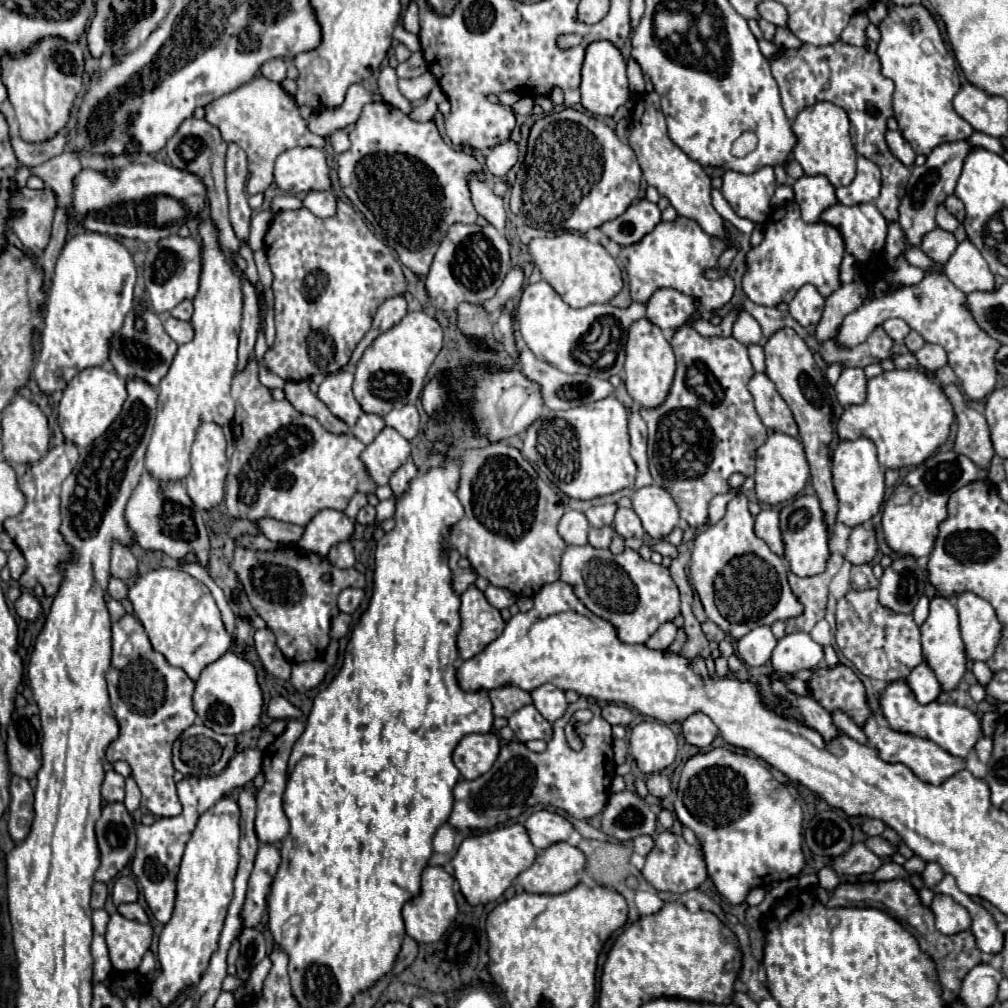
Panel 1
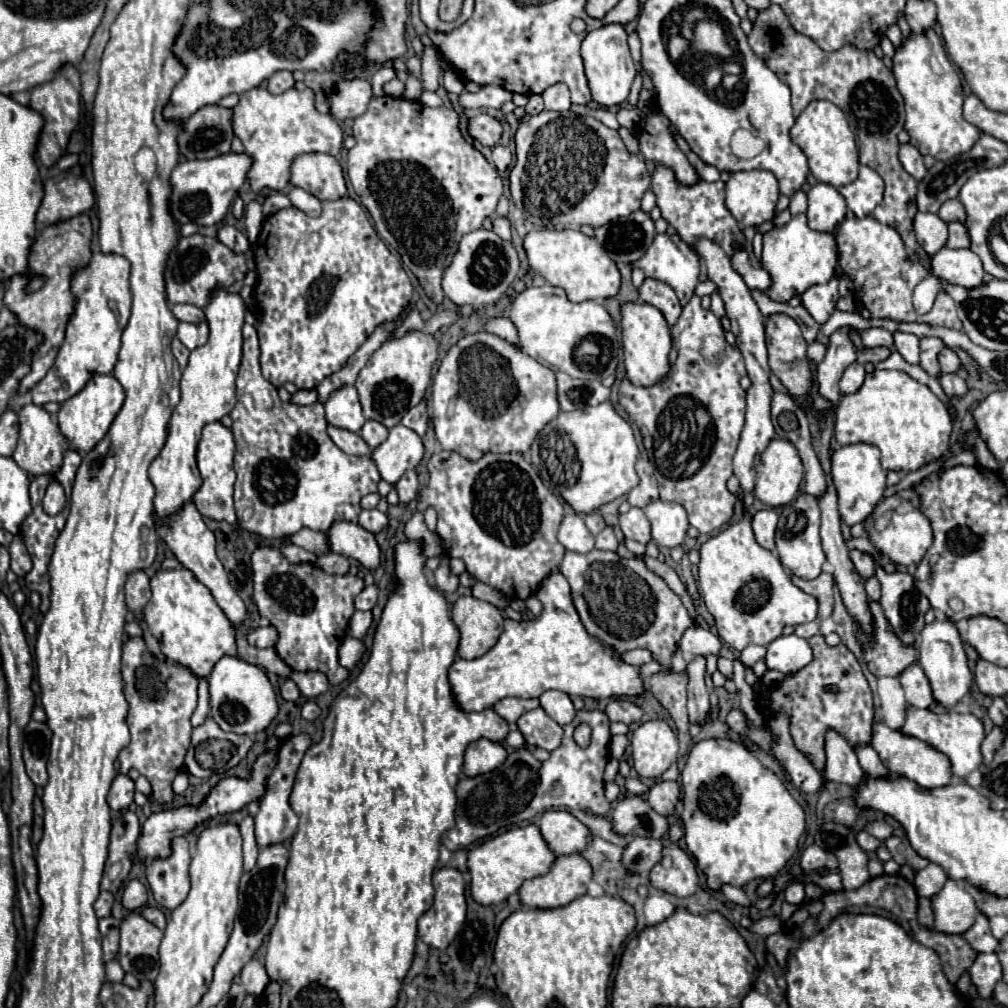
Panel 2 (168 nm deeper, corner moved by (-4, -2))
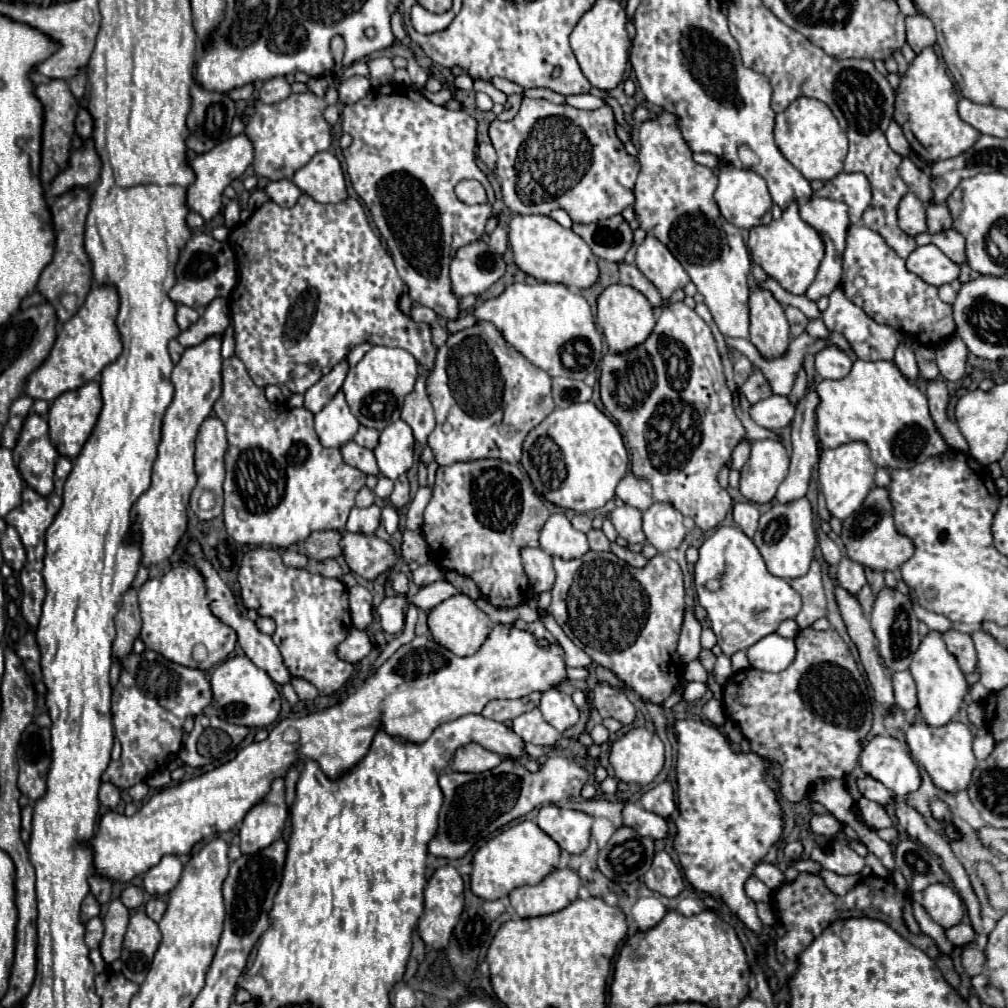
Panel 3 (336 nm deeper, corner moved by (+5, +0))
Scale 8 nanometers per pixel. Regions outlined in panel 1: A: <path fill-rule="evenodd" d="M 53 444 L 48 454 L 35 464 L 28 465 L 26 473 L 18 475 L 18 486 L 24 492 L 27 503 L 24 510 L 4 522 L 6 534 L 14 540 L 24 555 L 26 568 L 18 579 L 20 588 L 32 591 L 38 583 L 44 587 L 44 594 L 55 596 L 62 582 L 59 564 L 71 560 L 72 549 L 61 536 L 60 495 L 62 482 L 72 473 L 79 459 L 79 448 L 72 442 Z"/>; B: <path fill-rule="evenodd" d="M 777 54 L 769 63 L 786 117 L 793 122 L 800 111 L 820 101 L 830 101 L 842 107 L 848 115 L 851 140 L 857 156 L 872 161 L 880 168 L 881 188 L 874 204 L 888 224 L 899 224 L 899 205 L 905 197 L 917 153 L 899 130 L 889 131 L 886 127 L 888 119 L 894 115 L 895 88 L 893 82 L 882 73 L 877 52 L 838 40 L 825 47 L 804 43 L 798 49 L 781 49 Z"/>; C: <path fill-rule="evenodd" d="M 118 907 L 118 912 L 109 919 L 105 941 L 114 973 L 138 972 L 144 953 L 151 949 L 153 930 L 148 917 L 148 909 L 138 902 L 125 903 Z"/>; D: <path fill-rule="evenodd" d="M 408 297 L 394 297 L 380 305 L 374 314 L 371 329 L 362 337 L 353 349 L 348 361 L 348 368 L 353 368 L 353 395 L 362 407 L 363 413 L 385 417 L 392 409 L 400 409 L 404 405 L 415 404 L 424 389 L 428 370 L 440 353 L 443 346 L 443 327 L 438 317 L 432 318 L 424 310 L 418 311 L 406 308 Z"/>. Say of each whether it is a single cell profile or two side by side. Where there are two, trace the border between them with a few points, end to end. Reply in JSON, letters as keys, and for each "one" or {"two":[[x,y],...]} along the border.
{"A":"one","B":{"two":[[888,129],[884,135],[887,147],[902,163],[910,168]]},"C":{"two":[[117,912],[132,920],[148,924]]},"D":{"two":[[408,309],[395,324],[382,332],[363,351],[353,368]]}}

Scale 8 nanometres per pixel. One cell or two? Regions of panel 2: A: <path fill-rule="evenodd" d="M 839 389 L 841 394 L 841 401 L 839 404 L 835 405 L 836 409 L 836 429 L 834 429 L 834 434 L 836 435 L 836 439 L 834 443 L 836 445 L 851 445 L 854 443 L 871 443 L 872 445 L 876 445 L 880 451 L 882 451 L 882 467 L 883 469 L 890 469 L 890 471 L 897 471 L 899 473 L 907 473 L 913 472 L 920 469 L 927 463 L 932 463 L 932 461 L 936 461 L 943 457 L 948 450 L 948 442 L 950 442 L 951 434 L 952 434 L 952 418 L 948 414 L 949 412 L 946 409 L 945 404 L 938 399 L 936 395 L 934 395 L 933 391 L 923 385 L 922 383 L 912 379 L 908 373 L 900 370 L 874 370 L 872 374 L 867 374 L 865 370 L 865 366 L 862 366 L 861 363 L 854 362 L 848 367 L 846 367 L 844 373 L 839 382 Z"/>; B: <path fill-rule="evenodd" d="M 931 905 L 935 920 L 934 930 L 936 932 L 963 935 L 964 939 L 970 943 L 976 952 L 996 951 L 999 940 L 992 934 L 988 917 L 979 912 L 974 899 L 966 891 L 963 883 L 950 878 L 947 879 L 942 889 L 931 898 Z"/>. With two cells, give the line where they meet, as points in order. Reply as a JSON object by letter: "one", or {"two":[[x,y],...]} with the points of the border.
{"A":{"two":[[866,373],[863,382],[855,392],[841,395]]},"B":{"two":[[979,912],[972,923],[963,934]]}}

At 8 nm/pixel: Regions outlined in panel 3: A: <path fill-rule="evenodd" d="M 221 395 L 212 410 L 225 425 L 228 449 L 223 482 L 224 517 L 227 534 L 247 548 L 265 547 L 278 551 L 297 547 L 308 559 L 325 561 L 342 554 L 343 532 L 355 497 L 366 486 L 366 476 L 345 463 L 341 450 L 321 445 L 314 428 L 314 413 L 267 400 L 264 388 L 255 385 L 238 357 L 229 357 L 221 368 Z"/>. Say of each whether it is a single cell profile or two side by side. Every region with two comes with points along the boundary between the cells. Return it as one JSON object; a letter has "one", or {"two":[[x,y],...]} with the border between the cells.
{"A":{"two":[[343,530],[315,531],[297,546]]}}

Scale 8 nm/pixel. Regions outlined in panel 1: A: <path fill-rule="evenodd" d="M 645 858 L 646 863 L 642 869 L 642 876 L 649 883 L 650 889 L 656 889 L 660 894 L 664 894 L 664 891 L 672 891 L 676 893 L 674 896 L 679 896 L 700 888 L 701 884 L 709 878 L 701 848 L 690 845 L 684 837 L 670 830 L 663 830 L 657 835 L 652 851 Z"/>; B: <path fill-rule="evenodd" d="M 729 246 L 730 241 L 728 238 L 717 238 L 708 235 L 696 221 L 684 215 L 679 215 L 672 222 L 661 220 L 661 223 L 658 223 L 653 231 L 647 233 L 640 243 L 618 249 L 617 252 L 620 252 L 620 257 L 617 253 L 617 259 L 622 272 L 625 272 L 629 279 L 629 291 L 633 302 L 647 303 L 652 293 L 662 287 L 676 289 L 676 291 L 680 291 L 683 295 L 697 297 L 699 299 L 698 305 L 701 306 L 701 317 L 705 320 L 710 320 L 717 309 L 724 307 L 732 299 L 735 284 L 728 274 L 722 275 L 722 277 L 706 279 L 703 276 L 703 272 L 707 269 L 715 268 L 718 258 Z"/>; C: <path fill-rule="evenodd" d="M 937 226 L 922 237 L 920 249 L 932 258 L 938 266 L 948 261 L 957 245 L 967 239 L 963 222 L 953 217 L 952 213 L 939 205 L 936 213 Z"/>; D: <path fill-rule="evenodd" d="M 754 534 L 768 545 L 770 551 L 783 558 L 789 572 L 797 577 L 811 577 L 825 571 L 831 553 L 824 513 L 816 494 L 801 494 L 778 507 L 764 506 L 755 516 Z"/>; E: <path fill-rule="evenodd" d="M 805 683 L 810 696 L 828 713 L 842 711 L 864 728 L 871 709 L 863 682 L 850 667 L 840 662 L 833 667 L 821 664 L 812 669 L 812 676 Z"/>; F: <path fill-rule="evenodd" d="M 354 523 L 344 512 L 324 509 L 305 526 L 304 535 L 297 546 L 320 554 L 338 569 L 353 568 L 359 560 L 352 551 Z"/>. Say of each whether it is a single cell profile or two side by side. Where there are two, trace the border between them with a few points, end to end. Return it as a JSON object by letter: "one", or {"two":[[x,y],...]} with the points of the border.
{"A":"one","B":"one","C":{"two":[[937,226],[947,230],[958,243]]},"D":{"two":[[779,509],[778,525],[783,543],[783,557]]},"E":"one","F":{"two":[[351,542],[343,540],[334,545],[325,555],[325,558]]}}

